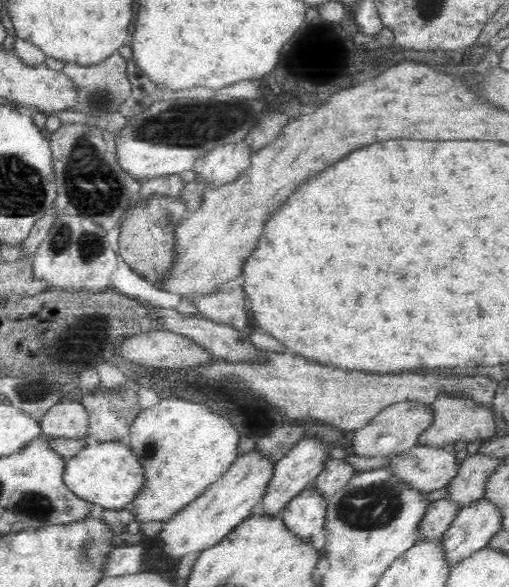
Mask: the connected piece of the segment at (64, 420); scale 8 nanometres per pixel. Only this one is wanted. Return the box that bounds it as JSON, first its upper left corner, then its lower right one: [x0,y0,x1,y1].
[41,397,89,438]

